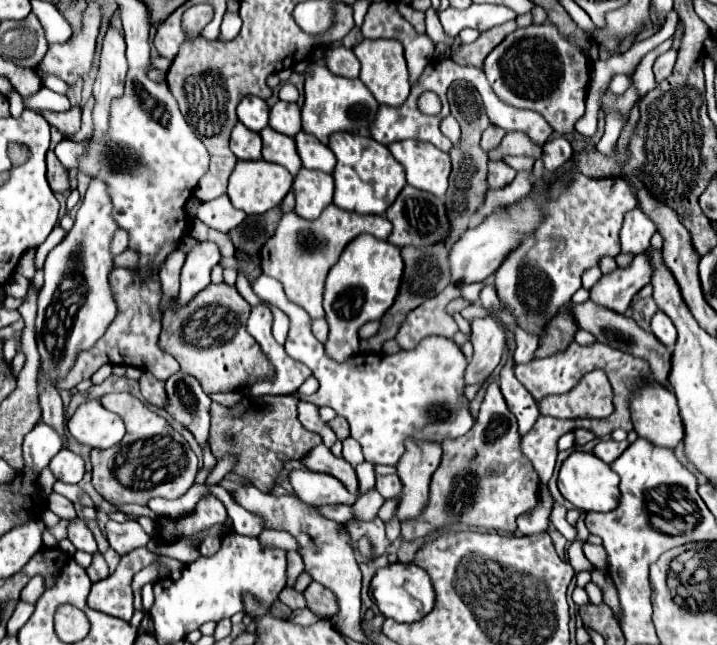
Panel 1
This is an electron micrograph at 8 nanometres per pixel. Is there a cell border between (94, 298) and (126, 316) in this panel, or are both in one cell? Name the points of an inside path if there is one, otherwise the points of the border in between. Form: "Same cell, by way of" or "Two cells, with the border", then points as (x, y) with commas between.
Two cells, with the border (95, 344), (103, 336), (109, 324), (115, 319), (115, 316), (117, 316), (118, 306), (109, 281), (109, 274), (116, 267)

